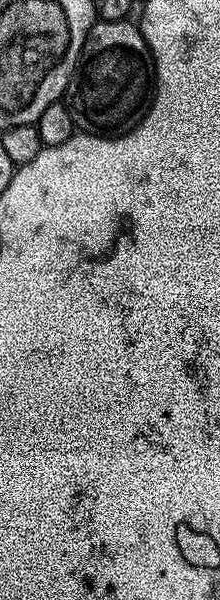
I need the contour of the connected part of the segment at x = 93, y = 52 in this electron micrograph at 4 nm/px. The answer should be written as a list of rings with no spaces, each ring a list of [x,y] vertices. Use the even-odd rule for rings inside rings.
[[[96,22],[79,54],[69,103],[75,122],[86,134],[114,137],[131,131],[147,113],[155,97],[155,65],[143,32],[134,22]]]

